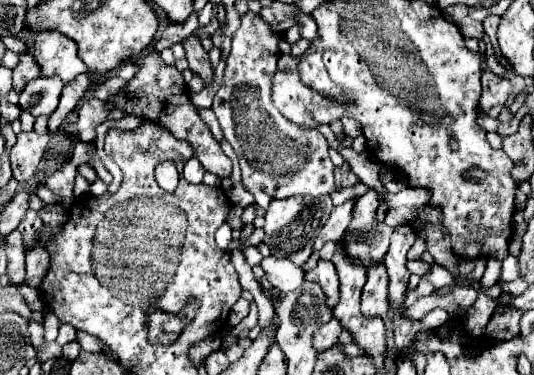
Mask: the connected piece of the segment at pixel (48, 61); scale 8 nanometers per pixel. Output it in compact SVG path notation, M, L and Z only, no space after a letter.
M57 30L37 34L33 56L41 68L41 76L57 74L63 84L69 84L77 74L87 72L87 66L77 54L77 44Z

